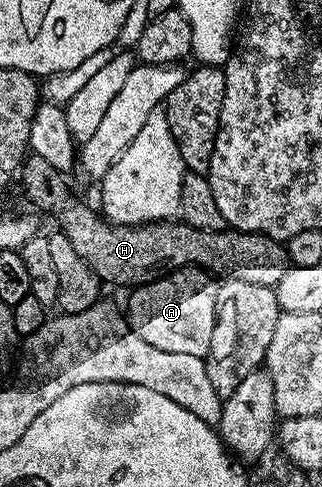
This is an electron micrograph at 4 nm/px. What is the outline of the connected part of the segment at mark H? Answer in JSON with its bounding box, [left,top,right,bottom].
[19,155,289,290]

